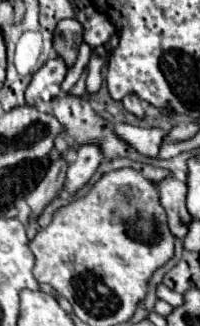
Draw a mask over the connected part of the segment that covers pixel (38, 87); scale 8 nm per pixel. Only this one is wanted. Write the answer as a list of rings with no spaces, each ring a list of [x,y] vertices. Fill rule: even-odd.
[[[55,55],[53,59],[49,59],[35,75],[31,85],[25,91],[25,99],[27,105],[31,105],[33,97],[43,97],[43,99],[51,99],[53,95],[61,95],[61,83],[65,79],[69,71],[69,65],[63,61],[61,55]]]

